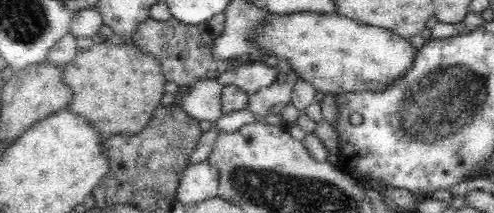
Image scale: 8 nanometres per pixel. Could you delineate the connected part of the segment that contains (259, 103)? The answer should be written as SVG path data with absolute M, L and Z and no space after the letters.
M290 68L287 72L287 80L282 84L275 82L268 88L262 88L254 94L248 95L248 111L264 117L270 115L272 108L277 104L285 104L291 102L291 92L294 84L298 80L298 73L295 69Z

